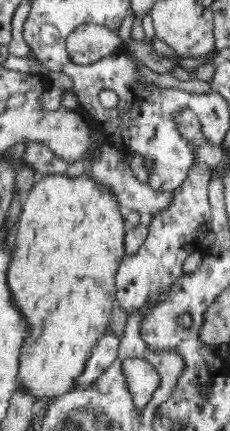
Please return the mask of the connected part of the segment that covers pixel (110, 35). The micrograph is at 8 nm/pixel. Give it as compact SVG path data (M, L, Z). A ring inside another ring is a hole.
M95 23L80 24L65 41L70 60L90 64L123 47L118 31Z

